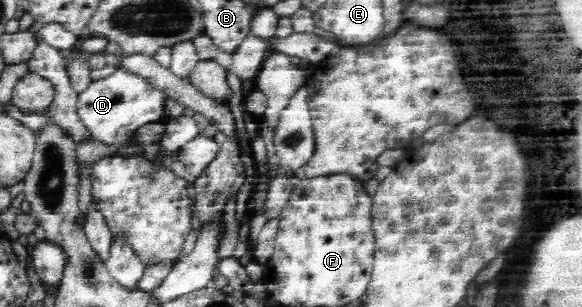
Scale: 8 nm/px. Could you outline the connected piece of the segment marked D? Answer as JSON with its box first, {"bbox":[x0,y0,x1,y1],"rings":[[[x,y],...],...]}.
{"bbox":[76,69,168,148],"rings":[[[115,69],[113,75],[105,79],[92,81],[85,91],[78,93],[76,113],[80,122],[91,132],[93,139],[114,148],[125,148],[135,146],[135,133],[139,127],[149,123],[163,123],[168,120],[163,110],[167,97],[145,79]]]}

